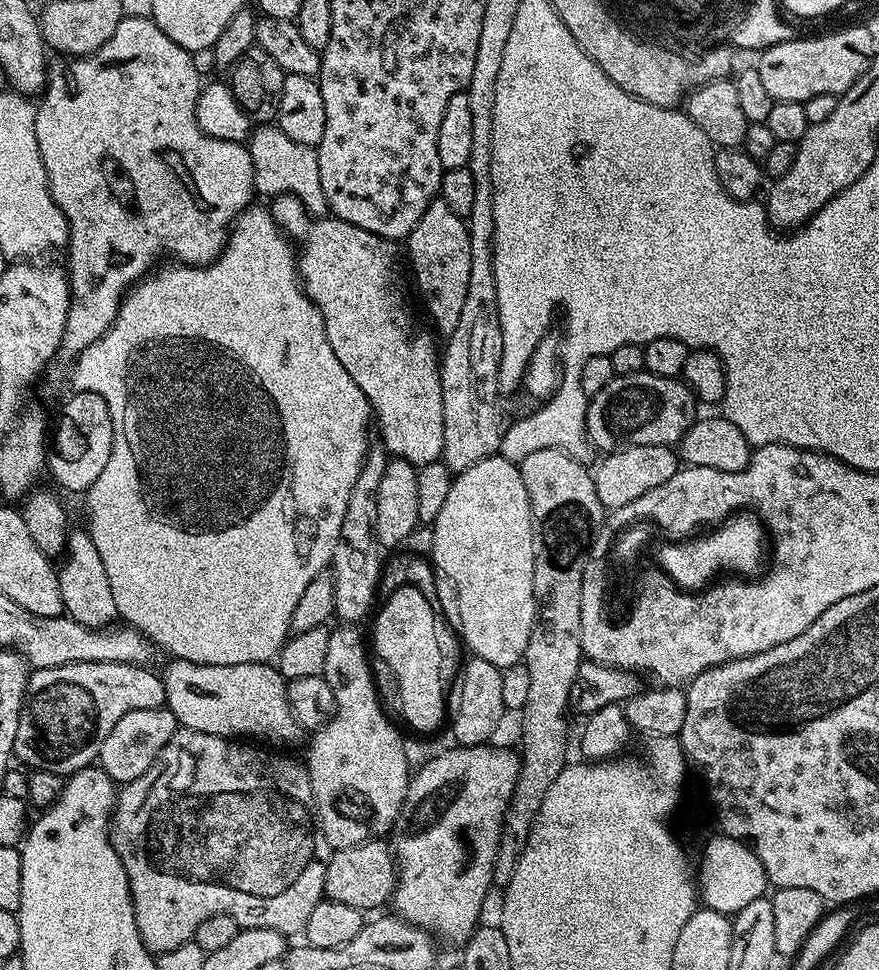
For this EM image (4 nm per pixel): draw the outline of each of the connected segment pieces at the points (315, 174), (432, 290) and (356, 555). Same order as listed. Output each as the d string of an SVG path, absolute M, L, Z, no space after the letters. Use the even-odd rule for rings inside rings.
M262 124L249 135L248 149L251 154L253 170L253 189L275 198L279 195L299 197L309 215L323 217L327 213L328 203L322 193L321 174L318 169L317 149L302 146L287 138L284 131L272 124Z
M437 198L426 214L418 218L418 226L414 226L406 238L407 244L416 288L429 318L436 323L435 331L440 334L452 332L454 326L458 326L458 314L462 314L466 286L470 286L470 234L465 217L454 214L444 200Z
M372 446L364 454L354 490L350 490L350 502L346 502L346 518L342 518L342 530L338 546L334 546L330 571L334 586L336 616L344 622L360 622L377 603L376 592L382 575L382 545L376 539L376 515L378 514L378 486L390 457L383 447ZM372 603L373 608L372 608ZM372 608L372 609L371 609Z

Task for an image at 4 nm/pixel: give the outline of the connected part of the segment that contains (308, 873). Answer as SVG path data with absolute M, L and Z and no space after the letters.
M177 727L174 738L170 738L166 746L162 746L150 770L146 770L146 774L134 778L134 782L119 789L116 806L112 810L112 819L108 825L108 841L114 846L126 872L134 906L134 922L149 952L153 954L169 952L189 943L195 937L199 924L206 922L206 918L214 918L214 914L230 914L230 918L238 922L240 929L278 930L278 934L292 938L295 932L296 935L303 933L314 906L318 906L318 902L325 899L324 883L330 845L318 827L318 817L314 811L312 798L312 783L308 777L307 767L301 761L299 764L288 756L279 756L276 752L263 752L260 748L263 747L253 746L248 742L237 742L226 736L202 734L202 730Z

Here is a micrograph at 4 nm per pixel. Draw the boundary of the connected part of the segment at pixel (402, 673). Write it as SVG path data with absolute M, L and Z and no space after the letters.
M409 584L387 593L383 600L379 605L380 613L378 608L376 621L372 624L371 647L374 652L376 647L381 662L388 664L396 679L396 688L400 691L400 712L405 722L416 731L413 733L435 733L441 727L439 724L446 720L444 652L440 649L440 636L436 633L437 609L422 595L422 590Z

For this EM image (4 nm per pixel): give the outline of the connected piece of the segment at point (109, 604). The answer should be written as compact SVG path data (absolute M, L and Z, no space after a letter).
M69 531L62 559L58 564L58 586L62 590L64 612L74 622L87 628L107 628L117 619L114 593L110 590L110 578L106 578L106 566L102 566L98 546L94 546L87 531Z

